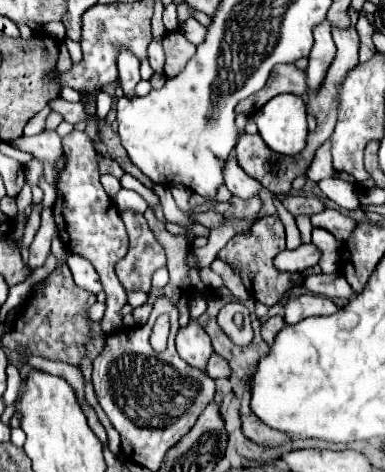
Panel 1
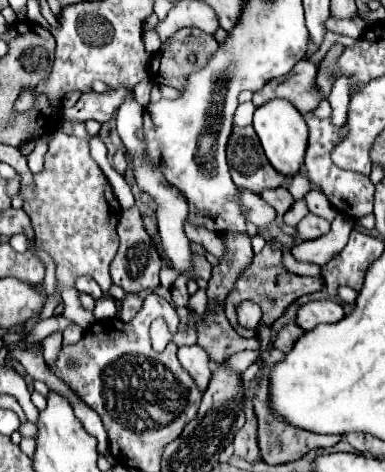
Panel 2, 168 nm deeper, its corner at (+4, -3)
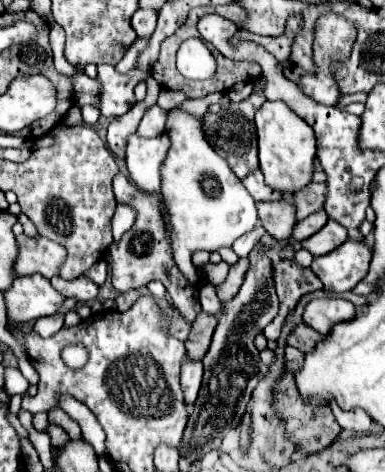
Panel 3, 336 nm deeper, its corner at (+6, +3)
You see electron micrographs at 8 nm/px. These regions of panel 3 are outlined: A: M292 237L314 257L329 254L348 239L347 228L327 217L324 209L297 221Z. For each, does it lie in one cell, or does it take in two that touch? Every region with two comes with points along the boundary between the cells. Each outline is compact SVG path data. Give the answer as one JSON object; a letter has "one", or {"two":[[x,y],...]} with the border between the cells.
{"A":{"two":[[329,220],[314,233],[299,243]]}}

